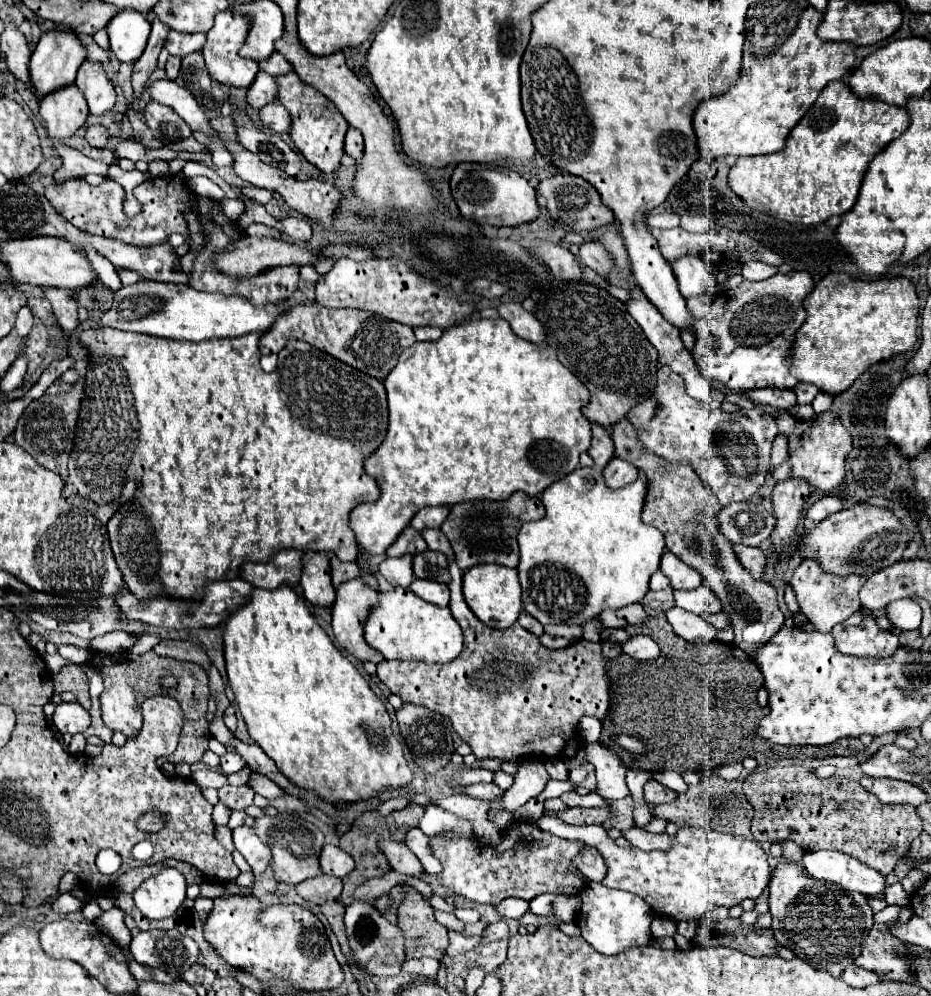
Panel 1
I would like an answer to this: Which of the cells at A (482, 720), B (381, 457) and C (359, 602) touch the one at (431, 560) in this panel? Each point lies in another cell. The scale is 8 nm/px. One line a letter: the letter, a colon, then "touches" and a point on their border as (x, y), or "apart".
A: touches (446, 558)
B: apart
C: apart

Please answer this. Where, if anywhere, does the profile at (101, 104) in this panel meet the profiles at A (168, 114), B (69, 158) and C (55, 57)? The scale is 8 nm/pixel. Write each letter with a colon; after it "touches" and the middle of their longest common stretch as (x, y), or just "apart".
A: apart
B: apart
C: touches (77, 71)

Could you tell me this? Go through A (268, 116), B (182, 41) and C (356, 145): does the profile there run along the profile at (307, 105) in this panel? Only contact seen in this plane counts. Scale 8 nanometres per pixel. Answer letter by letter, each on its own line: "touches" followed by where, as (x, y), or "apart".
A: touches (288, 112)
B: apart
C: touches (344, 139)

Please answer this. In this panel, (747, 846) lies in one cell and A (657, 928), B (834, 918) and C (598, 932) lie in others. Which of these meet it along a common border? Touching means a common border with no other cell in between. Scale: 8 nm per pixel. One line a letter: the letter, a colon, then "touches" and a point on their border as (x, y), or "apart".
A: touches (666, 918)
B: touches (770, 878)
C: touches (633, 893)

